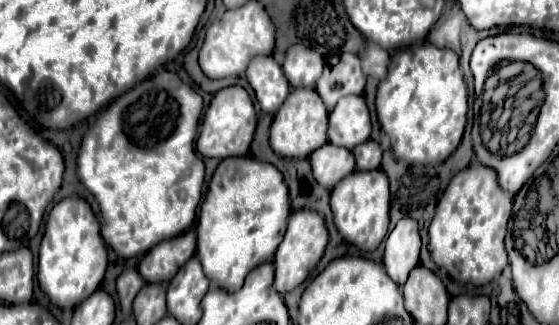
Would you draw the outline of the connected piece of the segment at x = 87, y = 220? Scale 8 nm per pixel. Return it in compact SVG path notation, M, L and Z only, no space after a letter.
M66 198L58 202L48 216L38 256L38 282L44 294L48 294L52 304L58 308L74 308L98 290L106 268L108 252L90 204L84 202L84 198Z

